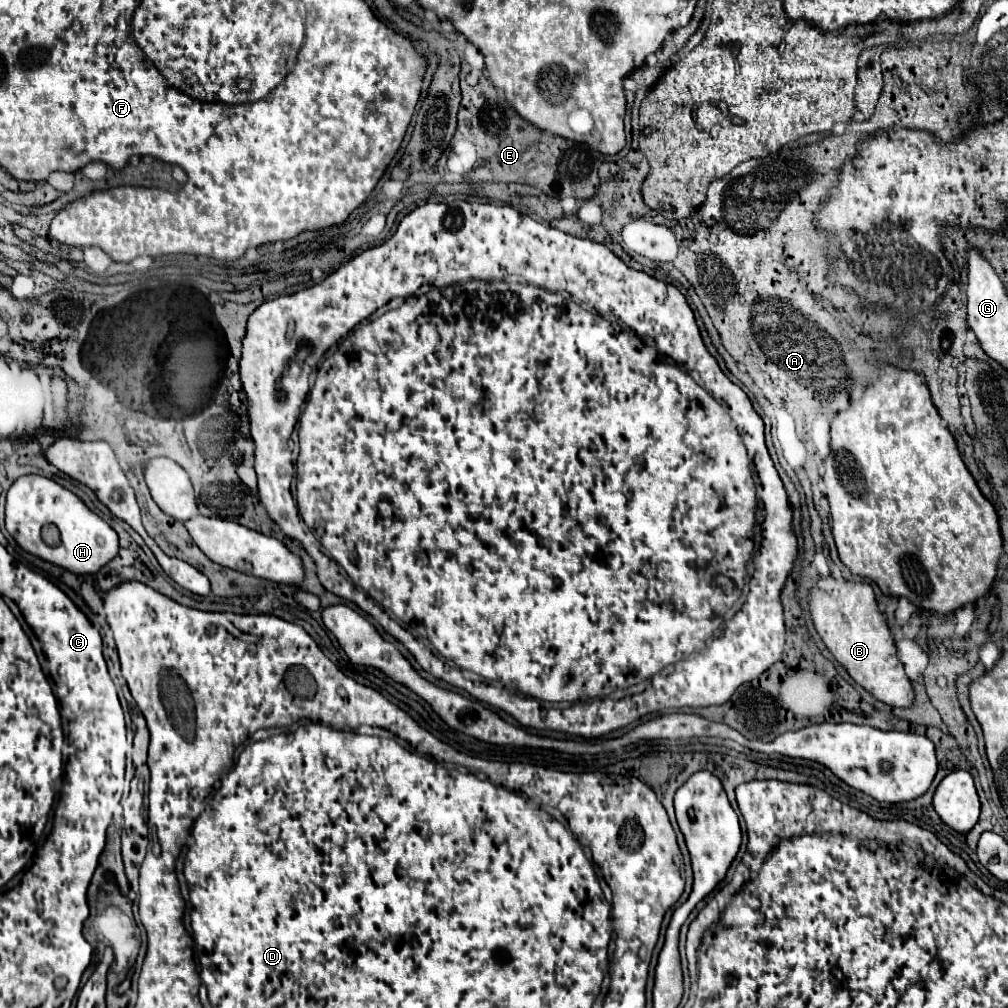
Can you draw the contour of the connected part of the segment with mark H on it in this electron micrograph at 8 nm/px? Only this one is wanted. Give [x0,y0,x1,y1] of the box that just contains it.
[5,475,119,575]

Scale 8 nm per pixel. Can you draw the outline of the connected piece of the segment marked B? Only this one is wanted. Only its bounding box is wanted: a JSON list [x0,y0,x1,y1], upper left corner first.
[811,577,915,707]

